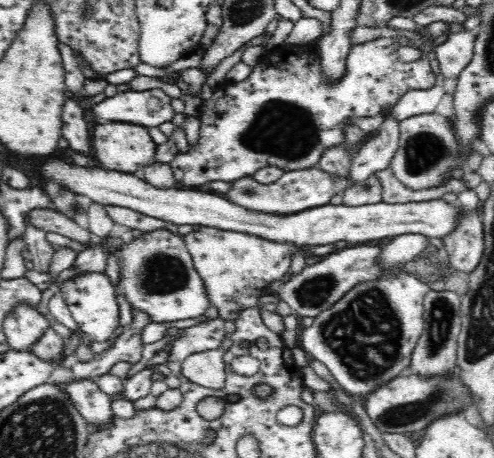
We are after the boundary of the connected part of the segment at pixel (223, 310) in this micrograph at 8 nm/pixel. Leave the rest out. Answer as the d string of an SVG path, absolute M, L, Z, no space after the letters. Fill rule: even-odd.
M202 226L198 232L192 231L183 236L183 241L192 255L194 267L198 275L206 283L210 304L218 306L219 316L224 320L234 319L231 312L239 308L252 308L261 296L266 294L266 287L273 280L281 279L289 270L290 254L292 252L310 249L310 252L324 258L338 250L338 244L326 246L294 246L293 244L278 244L272 240L262 240L256 236L235 231L224 231Z

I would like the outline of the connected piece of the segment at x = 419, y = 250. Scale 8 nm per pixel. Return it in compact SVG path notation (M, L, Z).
M401 235L382 248L382 267L395 269L402 263L418 259L419 255L430 250L427 238L421 235Z

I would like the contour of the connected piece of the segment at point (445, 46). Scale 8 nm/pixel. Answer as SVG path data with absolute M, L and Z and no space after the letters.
M471 32L451 33L442 45L433 48L437 54L436 70L441 71L444 78L459 78L472 60L476 36Z

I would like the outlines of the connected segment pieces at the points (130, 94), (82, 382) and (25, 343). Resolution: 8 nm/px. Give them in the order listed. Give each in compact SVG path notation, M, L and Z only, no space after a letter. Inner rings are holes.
M122 88L114 98L106 98L101 104L92 106L97 118L104 118L105 121L134 123L144 127L160 127L162 124L170 123L177 114L174 111L173 99L160 88L136 92Z
M96 378L66 380L63 392L90 425L103 425L114 416L110 409L111 396L100 389Z
M18 304L3 320L5 344L10 351L32 353L34 344L40 342L48 328L50 323L35 308Z

